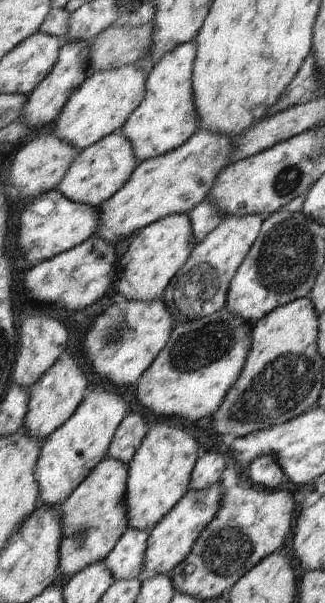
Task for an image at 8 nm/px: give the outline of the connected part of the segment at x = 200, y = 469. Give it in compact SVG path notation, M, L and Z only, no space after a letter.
M205 453L196 461L191 477L189 490L206 490L221 481L221 473L227 463L219 453Z

